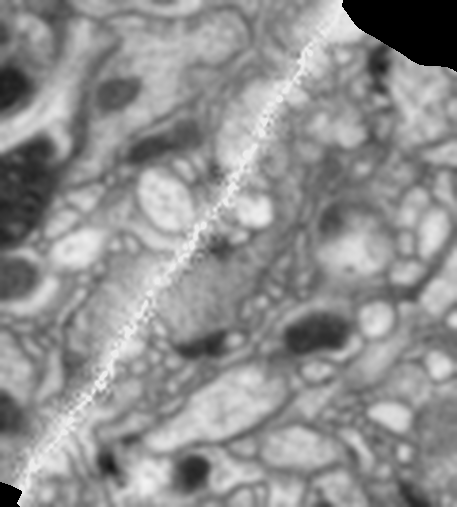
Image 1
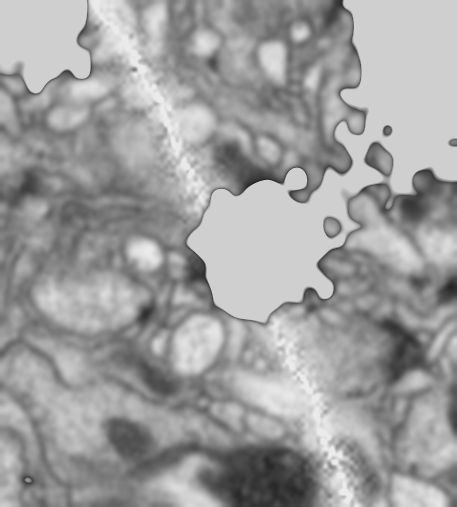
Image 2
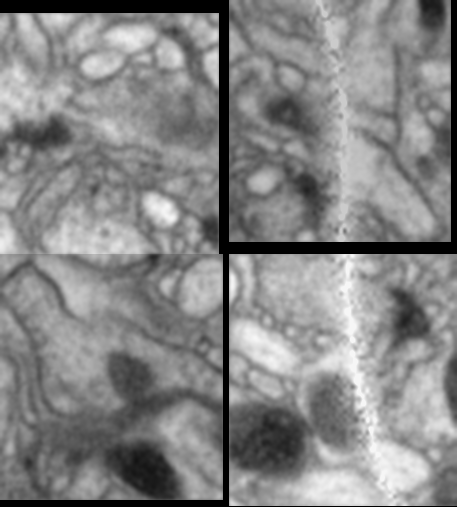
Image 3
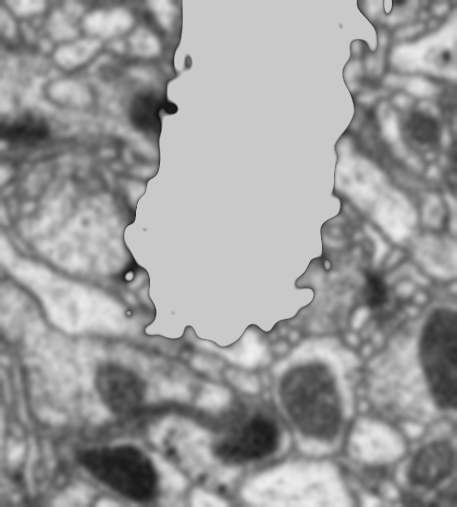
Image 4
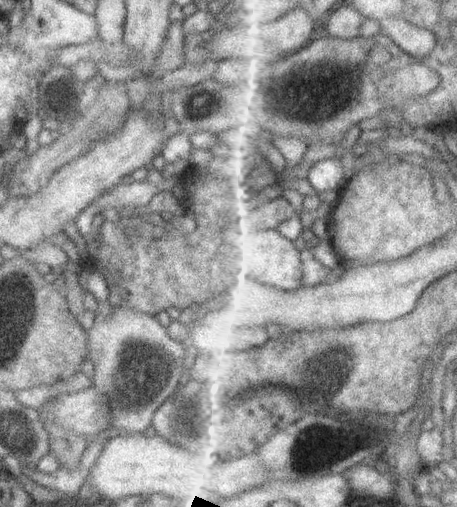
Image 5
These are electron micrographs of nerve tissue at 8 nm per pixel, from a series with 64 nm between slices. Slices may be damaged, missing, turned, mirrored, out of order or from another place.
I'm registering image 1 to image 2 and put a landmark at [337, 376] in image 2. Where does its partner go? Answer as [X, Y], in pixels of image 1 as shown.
[94, 313]

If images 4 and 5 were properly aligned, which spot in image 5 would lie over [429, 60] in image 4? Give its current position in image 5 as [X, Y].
[57, 29]

